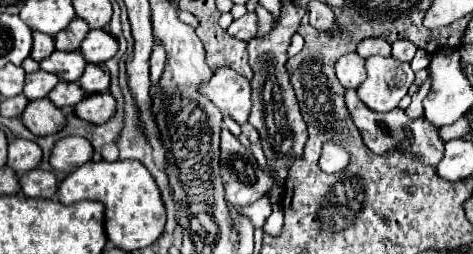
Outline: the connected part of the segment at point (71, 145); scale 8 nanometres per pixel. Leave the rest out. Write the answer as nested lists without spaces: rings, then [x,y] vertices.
[[[67,136],[53,146],[49,162],[57,172],[71,174],[75,168],[89,162],[91,156],[93,156],[91,142],[87,142],[81,136]]]

